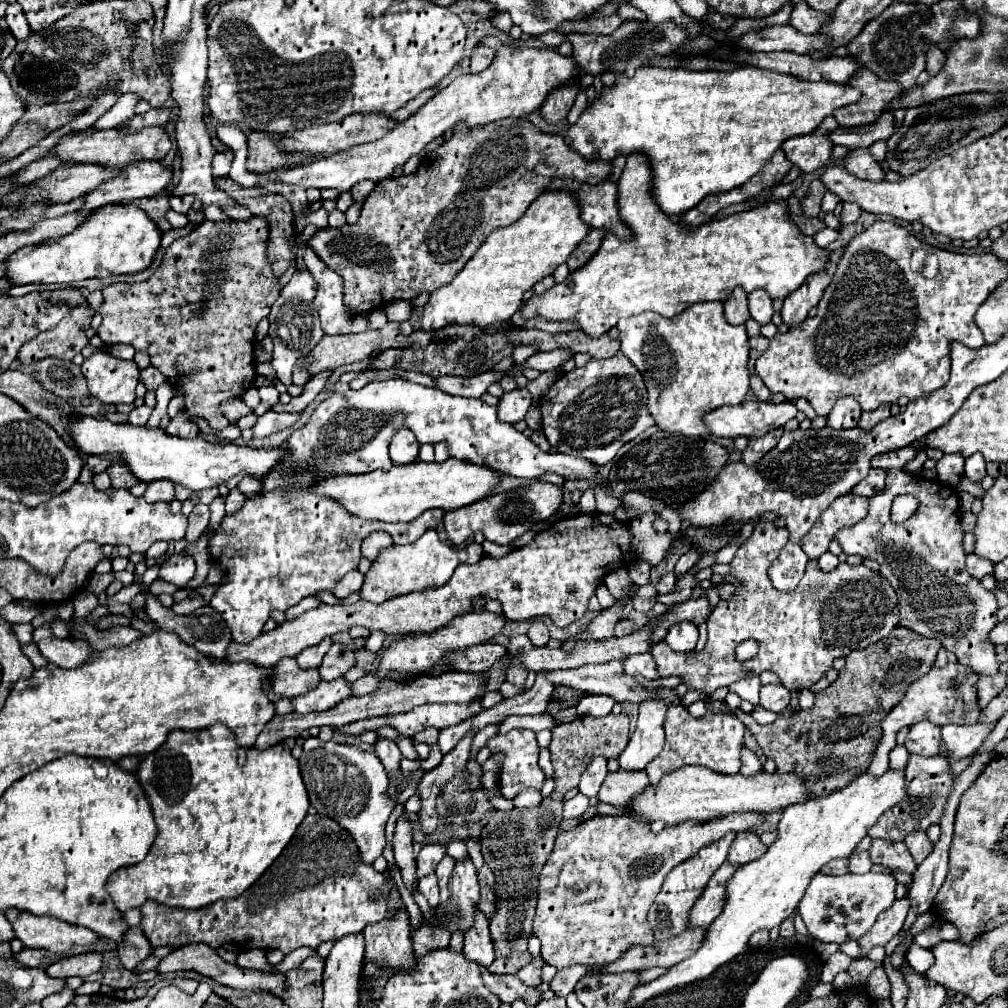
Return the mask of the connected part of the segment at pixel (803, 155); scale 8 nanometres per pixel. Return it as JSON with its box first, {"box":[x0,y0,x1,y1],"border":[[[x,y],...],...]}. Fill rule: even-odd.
{"box":[782,116,838,172],"border":[[[826,116],[818,130],[804,138],[790,138],[784,142],[782,150],[786,158],[798,166],[802,172],[814,172],[830,162],[832,154],[832,142],[828,140],[828,134],[838,128],[838,122],[834,116]]]}

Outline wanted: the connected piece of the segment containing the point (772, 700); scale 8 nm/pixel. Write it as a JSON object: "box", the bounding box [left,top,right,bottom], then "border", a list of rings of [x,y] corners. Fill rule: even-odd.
{"box":[760,684,790,714],"border":[[[766,684],[760,690],[760,706],[780,714],[790,704],[790,690],[782,684]]]}

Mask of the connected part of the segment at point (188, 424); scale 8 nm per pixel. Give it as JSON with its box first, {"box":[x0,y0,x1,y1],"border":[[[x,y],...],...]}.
{"box":[164,414,200,438],"border":[[[176,414],[168,422],[168,426],[164,428],[164,432],[166,434],[178,434],[182,438],[188,438],[192,434],[192,438],[196,438],[200,434],[200,428],[198,428],[198,424],[188,414]]]}

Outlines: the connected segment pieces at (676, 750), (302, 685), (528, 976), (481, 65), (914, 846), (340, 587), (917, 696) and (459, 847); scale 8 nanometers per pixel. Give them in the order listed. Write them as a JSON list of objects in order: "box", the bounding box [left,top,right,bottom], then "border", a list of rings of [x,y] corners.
[{"box":[646,706,746,784],"border":[[[670,706],[664,718],[664,732],[666,732],[666,746],[664,750],[646,766],[646,774],[650,784],[660,784],[662,776],[686,766],[698,764],[710,768],[718,774],[738,774],[740,770],[740,752],[744,748],[744,732],[746,726],[732,714],[712,714],[706,712],[704,718],[694,720],[684,706]]]},{"box":[272,658,320,698],"border":[[[282,658],[276,664],[276,678],[272,680],[272,690],[286,698],[302,696],[320,684],[318,668],[300,668],[294,658]]]},{"box":[518,956,544,984],"border":[[[534,956],[532,962],[528,962],[520,972],[518,972],[518,978],[522,982],[528,982],[528,984],[540,984],[542,982],[542,966],[544,966],[544,958],[542,956]]]},{"box":[470,46,496,74],"border":[[[476,46],[476,48],[474,48],[474,54],[472,54],[472,58],[470,58],[470,70],[472,70],[474,74],[486,70],[486,68],[492,64],[494,54],[496,54],[496,52],[494,52],[492,48]]]},{"box":[904,832,932,864],"border":[[[916,832],[916,834],[908,834],[908,838],[904,840],[906,848],[910,850],[912,858],[920,864],[924,858],[928,858],[928,854],[932,852],[932,842],[928,840],[926,832]]]},{"box":[332,570,364,599],"border":[[[354,570],[354,572],[348,572],[342,580],[340,580],[336,586],[334,586],[334,590],[332,590],[332,594],[336,596],[336,598],[344,599],[348,594],[352,594],[352,592],[358,592],[360,588],[362,588],[362,582],[364,582],[364,576],[358,572],[358,570]]]},{"box":[866,662,980,776],"border":[[[954,662],[944,668],[932,668],[926,676],[912,682],[908,686],[902,702],[896,704],[888,712],[888,716],[882,720],[882,742],[876,749],[874,758],[866,772],[870,772],[870,776],[882,776],[888,770],[890,750],[894,748],[896,734],[902,728],[910,728],[922,720],[930,720],[940,726],[944,726],[944,724],[976,724],[978,716],[980,716],[980,706],[976,702],[976,682],[978,679],[979,676],[976,672]]]},{"box":[448,840,468,860],"border":[[[454,840],[448,844],[448,856],[452,856],[454,860],[464,860],[468,856],[466,844],[462,840]]]}]

